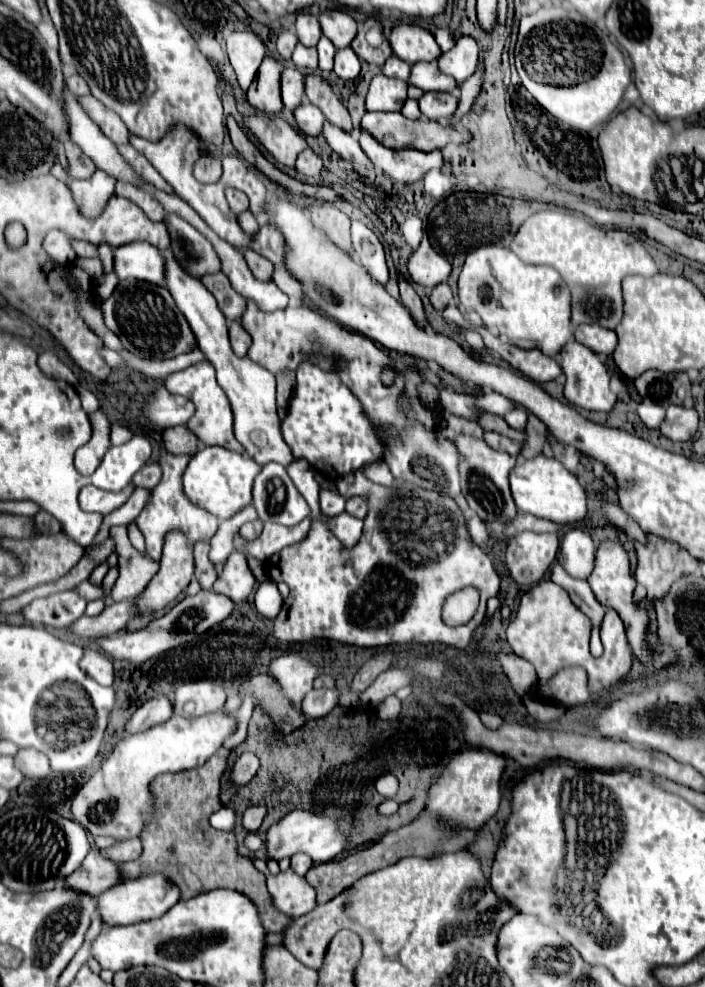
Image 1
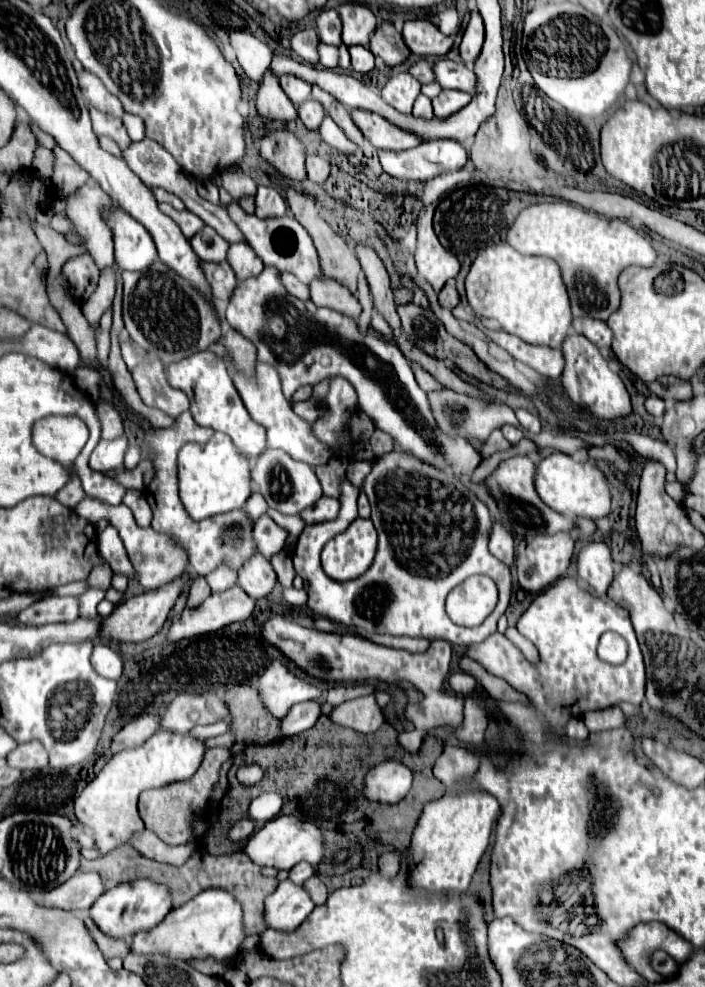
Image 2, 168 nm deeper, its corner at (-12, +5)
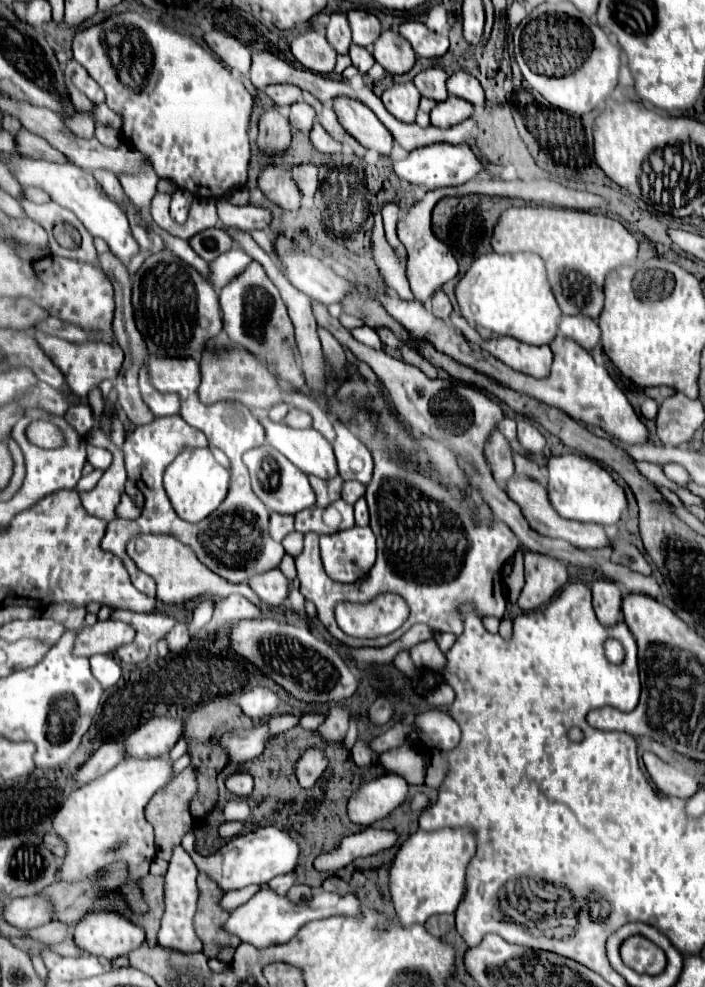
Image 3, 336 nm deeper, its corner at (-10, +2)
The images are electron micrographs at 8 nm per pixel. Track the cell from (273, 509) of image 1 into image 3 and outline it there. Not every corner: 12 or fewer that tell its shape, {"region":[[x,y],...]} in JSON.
{"region":[[268,444],[244,454],[254,494],[280,514],[312,508],[308,476]]}

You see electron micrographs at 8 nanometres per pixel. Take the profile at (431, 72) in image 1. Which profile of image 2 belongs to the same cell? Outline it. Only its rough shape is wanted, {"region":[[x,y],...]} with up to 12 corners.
{"region":[[462,61],[434,63],[442,89],[474,93],[476,75]]}

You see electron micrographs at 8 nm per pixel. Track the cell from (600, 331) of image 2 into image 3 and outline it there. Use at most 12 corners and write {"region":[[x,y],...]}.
{"region":[[562,316],[558,330],[592,350],[600,328],[586,316]]}

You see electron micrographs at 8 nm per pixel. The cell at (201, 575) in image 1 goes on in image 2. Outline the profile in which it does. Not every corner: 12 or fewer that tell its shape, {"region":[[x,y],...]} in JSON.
{"region":[[196,577],[190,587],[188,607],[200,605],[210,595],[206,577]]}

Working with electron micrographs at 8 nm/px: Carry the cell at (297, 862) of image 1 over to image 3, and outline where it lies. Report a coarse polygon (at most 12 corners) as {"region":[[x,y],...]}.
{"region":[[282,874],[268,882],[274,892],[286,896],[296,874]]}

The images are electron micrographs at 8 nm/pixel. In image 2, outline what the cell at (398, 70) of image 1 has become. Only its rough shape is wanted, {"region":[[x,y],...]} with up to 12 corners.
{"region":[[420,59],[410,67],[420,83],[432,83],[432,63]]}

